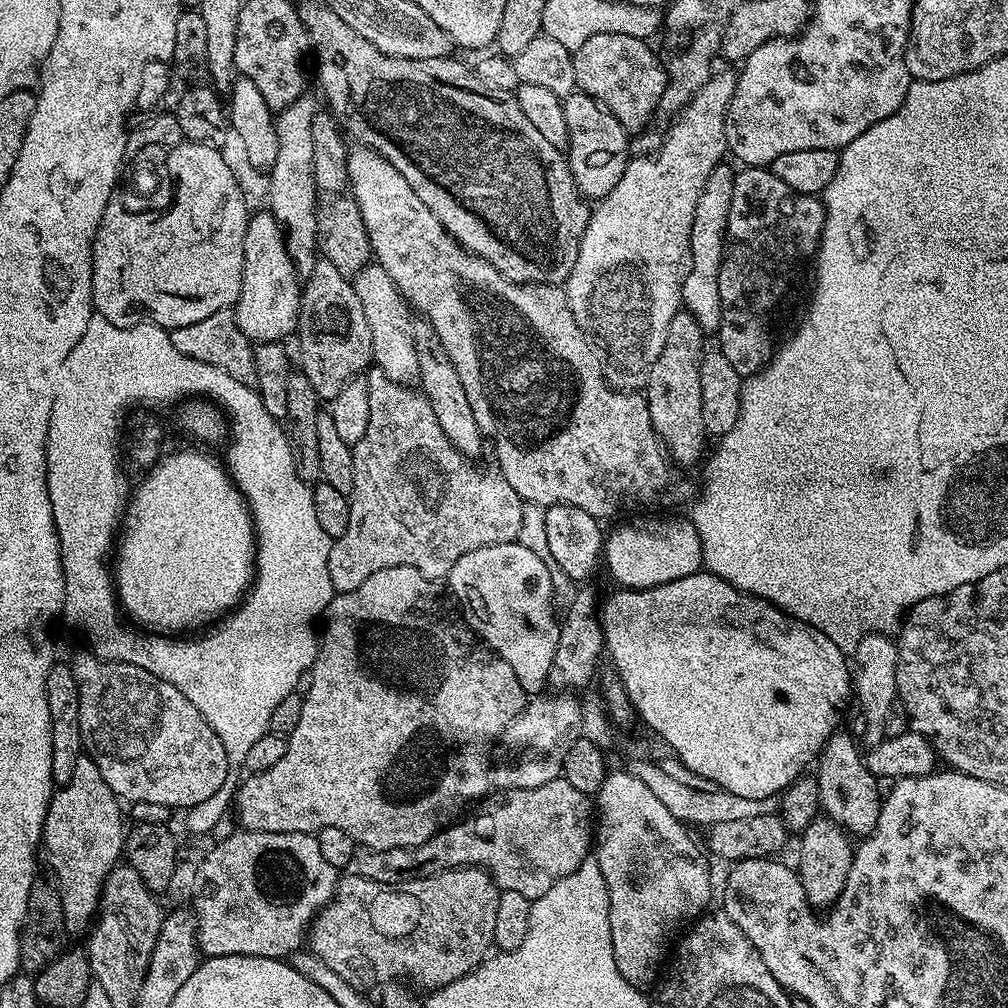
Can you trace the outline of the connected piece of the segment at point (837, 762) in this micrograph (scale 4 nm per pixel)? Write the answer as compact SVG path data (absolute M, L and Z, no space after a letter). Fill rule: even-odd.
M837 730L824 743L824 751L818 757L820 776L817 784L820 787L820 806L827 819L836 821L845 832L856 838L869 836L878 822L882 803L881 781L872 775L865 764L865 757L860 752L861 745L851 731Z

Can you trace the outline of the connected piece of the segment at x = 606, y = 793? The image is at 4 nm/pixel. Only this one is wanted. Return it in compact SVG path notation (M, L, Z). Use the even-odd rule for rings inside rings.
M626 770L609 771L598 793L598 827L594 832L594 855L608 887L614 962L618 962L622 978L641 990L647 989L647 984L655 978L668 947L670 952L674 941L685 931L686 925L695 921L709 907L708 899L712 896L709 857L704 852L705 857L700 853L699 846L692 841L692 836L687 831L689 829L662 806L657 795L645 783L632 777Z

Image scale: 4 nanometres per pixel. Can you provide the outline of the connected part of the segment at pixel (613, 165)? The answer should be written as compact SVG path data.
M575 91L563 97L566 126L568 127L568 143L566 145L566 159L568 168L577 188L589 201L599 202L618 186L618 178L626 170L630 159L628 140L630 134L593 96L585 92Z

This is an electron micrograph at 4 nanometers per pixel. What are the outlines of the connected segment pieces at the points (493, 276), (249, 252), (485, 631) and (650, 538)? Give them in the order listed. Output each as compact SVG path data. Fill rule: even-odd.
M352 146L348 150L348 183L350 195L355 200L358 210L362 214L362 222L366 222L366 234L370 238L370 246L375 263L380 264L386 274L398 286L398 290L404 295L405 301L423 319L428 321L438 334L438 338L444 347L444 353L450 358L454 370L458 370L458 378L462 380L462 386L466 390L466 398L470 398L470 410L474 410L474 418L478 418L478 426L485 437L496 447L496 460L500 463L499 475L520 496L520 499L541 506L549 504L569 504L586 510L586 514L597 518L612 516L623 508L636 508L639 504L656 504L661 500L668 504L672 500L672 487L676 484L676 472L669 455L664 450L664 444L660 441L660 435L654 430L647 399L640 392L617 392L607 380L604 379L604 365L593 341L578 326L574 314L568 305L568 299L563 287L554 284L516 284L508 280L490 262L486 262L481 256L462 247L462 245L447 232L430 214L430 206L410 190L410 182L386 162L386 158L378 155L373 148Z
M260 210L256 213L249 215L246 226L242 290L234 305L236 321L248 340L283 341L284 336L291 332L293 335L297 331L300 323L302 277L296 272L294 262L286 250L279 222L273 218L271 211Z
M517 542L482 546L478 550L470 550L470 554L462 554L462 558L454 562L454 566L448 571L446 583L452 587L451 595L460 599L459 607L468 627L497 656L510 662L510 670L518 674L518 682L525 694L543 693L548 684L560 632L558 612L553 607L551 574L545 562Z
M660 516L657 520L636 520L607 533L602 550L608 572L620 588L657 588L666 582L701 571L702 542L691 519Z

